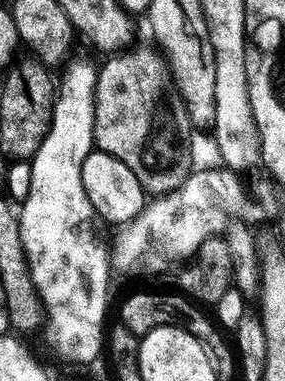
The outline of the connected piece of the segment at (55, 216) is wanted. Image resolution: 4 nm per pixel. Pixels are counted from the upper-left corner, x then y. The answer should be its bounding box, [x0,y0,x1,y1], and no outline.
[19,62,111,362]

